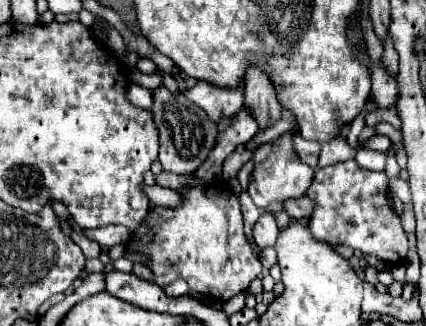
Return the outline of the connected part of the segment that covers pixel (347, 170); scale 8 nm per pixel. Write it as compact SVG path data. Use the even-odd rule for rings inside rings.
M347 160L347 162L337 162L325 168L319 168L315 172L313 184L307 190L307 196L313 198L317 202L315 212L309 220L309 230L313 236L317 236L317 240L323 242L331 242L331 244L345 244L351 246L355 250L361 250L365 254L377 256L383 262L399 262L401 256L407 256L407 234L401 226L399 216L389 208L389 198L387 198L389 186L387 186L387 176L385 172L373 172L367 170L363 166L359 166L355 160Z

